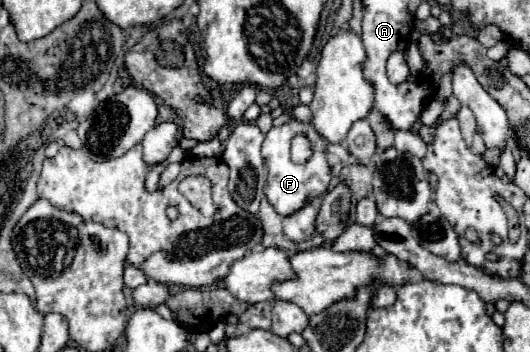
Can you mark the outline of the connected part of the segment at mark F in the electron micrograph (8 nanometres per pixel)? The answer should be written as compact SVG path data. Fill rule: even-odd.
M292 120L284 126L274 126L266 134L266 140L262 144L262 158L264 158L266 168L268 168L266 198L270 196L268 202L274 206L274 210L278 214L290 216L290 214L298 212L308 200L320 198L328 190L332 176L330 176L330 164L326 162L326 146L328 146L328 142L312 128L312 124L304 124L298 120ZM298 132L306 134L314 144L314 156L306 164L294 164L290 160L290 142Z

